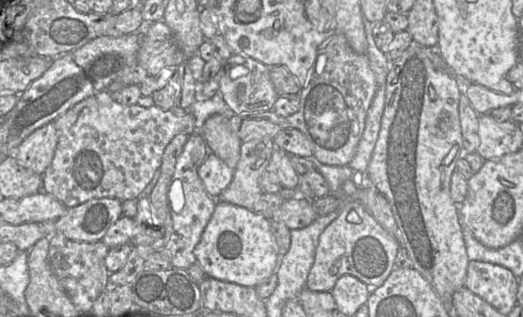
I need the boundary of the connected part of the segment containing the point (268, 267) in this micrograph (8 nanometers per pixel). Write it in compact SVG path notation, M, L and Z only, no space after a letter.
M217 199L215 210L194 249L194 255L208 277L246 287L256 287L279 266L270 220L252 210Z

